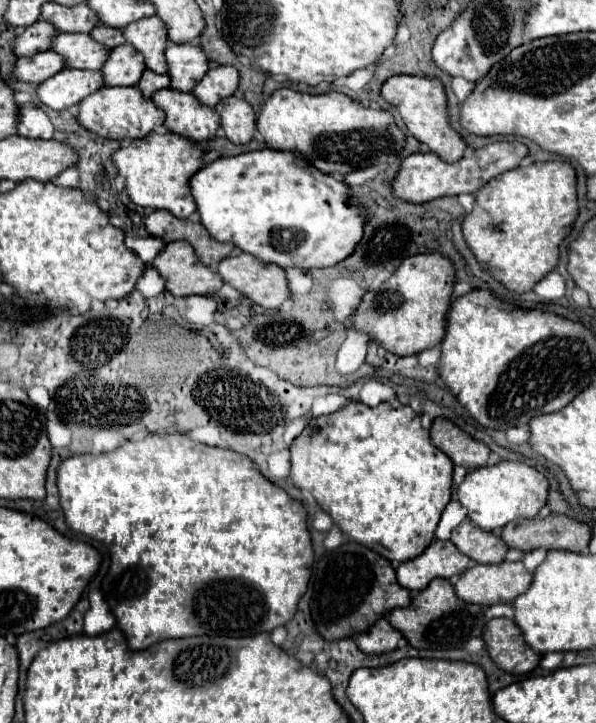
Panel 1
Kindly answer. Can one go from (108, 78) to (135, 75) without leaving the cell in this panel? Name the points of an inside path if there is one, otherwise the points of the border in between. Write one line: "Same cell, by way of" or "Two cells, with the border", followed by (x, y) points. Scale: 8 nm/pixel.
Same cell, by way of (126, 80)

